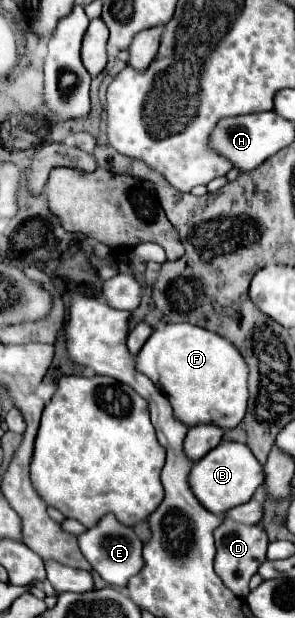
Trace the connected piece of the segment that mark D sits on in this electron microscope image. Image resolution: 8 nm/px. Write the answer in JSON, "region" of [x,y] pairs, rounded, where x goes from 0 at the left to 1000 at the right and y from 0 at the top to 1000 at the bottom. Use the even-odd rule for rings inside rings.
{"region":[[[756,841],[756,848],[729,858],[729,926],[756,939],[756,945],[810,968],[831,968],[844,961],[844,939],[878,922],[878,916],[898,909],[905,893],[905,864],[885,851],[817,851],[803,845]]]}

